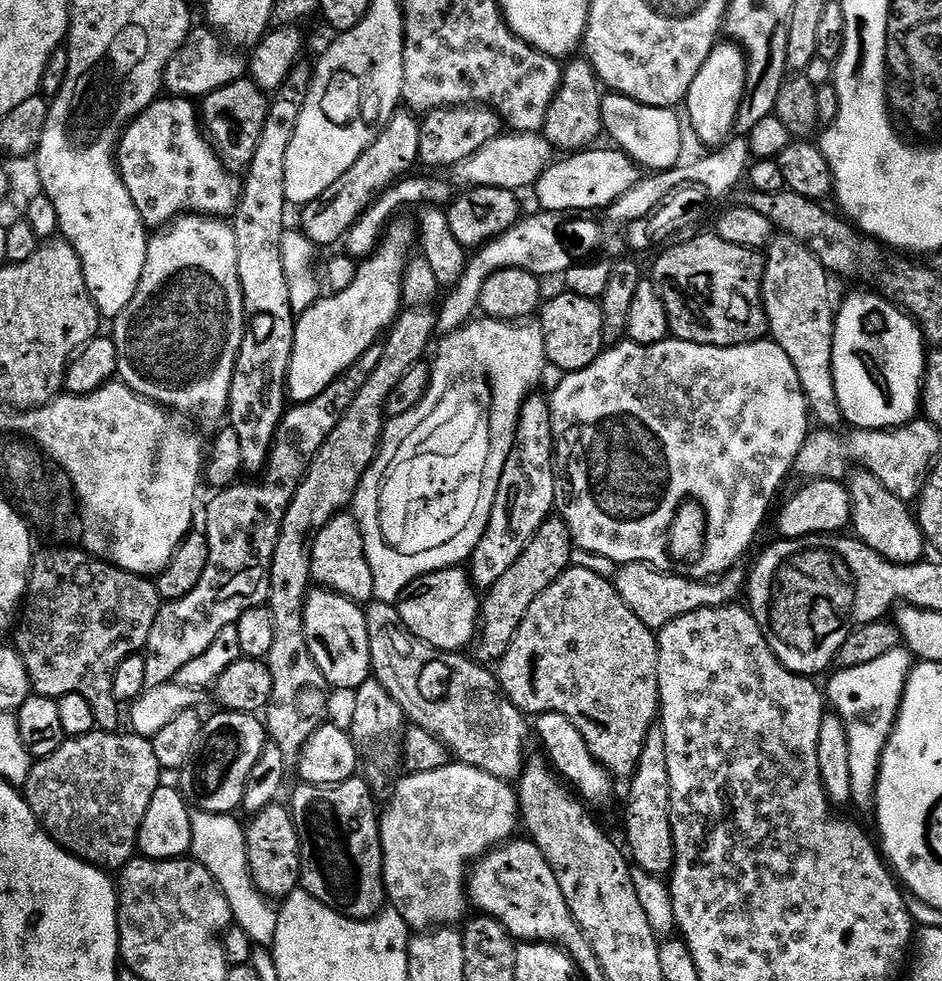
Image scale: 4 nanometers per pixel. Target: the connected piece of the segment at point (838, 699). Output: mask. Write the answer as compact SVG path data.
M901 646L890 650L890 654L882 654L882 658L874 658L874 662L840 668L828 688L826 684L827 703L835 709L848 730L850 782L856 794L860 794L863 788L875 789L878 783L880 762L891 741L896 718L900 714L900 703L904 700L904 687L913 667L912 653Z

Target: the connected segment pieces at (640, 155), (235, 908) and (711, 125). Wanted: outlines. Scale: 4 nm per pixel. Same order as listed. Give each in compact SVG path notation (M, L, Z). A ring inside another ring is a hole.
M609 91L607 95L604 97L604 101L602 102L602 114L604 115L604 126L605 129L610 133L613 132L616 135L615 143L619 145L623 151L627 152L629 156L632 157L633 160L636 161L637 164L643 166L645 169L648 170L665 170L665 169L672 169L677 167L681 163L680 155L684 152L684 128L686 132L686 124L685 121L682 119L681 113L679 116L679 111L670 109L670 108L659 108L658 106L650 106L649 104L643 104L642 102L635 100L630 96L624 96L621 92Z
M197 811L192 816L192 856L220 884L231 904L233 921L257 947L271 947L275 940L279 911L253 882L248 864L247 833L236 816L229 813Z
M736 42L724 43L717 43L708 55L686 97L686 105L688 104L686 120L691 131L693 128L702 143L714 144L712 146L723 145L733 135L740 113L740 104L744 102L750 87L750 65L746 59L745 49Z

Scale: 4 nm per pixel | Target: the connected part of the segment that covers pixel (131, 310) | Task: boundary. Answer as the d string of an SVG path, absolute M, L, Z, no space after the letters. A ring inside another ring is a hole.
M185 214L173 220L170 226L157 231L148 241L146 266L142 270L138 290L122 315L115 317L114 324L114 339L120 355L118 376L123 383L147 400L163 402L169 409L179 404L200 404L206 415L223 417L228 410L232 379L246 327L235 227L224 218ZM200 270L220 278L212 282L214 290L210 290L210 294L202 292L202 286L208 288L210 280L200 280Z

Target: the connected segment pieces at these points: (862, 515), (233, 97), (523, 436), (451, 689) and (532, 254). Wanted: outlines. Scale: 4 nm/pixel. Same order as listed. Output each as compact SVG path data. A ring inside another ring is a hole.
M860 470L852 481L847 481L846 487L852 495L853 523L858 539L896 564L918 564L925 559L926 537L919 519L913 509L911 512L908 509L911 507L892 494L878 476Z
M251 78L235 80L203 97L203 123L209 133L217 132L224 139L221 144L218 144L218 151L233 169L240 170L251 163L256 149L256 139L262 134L262 126L266 122L269 103L270 100L265 91ZM232 132L240 140L228 140Z
M540 394L529 395L515 430L514 462L504 467L504 477L500 479L500 489L488 528L470 557L470 575L477 585L496 584L498 578L502 578L502 574L506 574L506 570L518 562L544 521L553 515L558 472L556 476L552 469L552 455L556 452L552 445L552 420L554 413L551 403L543 400Z
M372 602L367 605L366 613L372 650L371 671L399 701L405 717L421 728L431 729L451 749L457 761L473 764L495 776L519 777L525 771L524 747L528 744L529 717L500 689L497 673L475 659L467 660L464 654L438 654L437 649L413 636L400 623L400 609L396 604Z
M539 211L538 214L524 220L521 219L513 224L507 231L500 233L493 237L491 240L482 244L472 254L468 261L468 266L461 278L455 283L454 289L444 302L444 306L437 311L437 320L435 322L436 332L444 336L449 336L452 333L459 331L465 327L479 311L482 286L489 280L495 273L502 271L506 268L520 268L526 269L527 272L534 273L541 278L547 276L554 276L560 274L565 275L574 263L574 257L568 247L569 243L563 233L564 224L566 221L565 215L561 212L546 212Z

